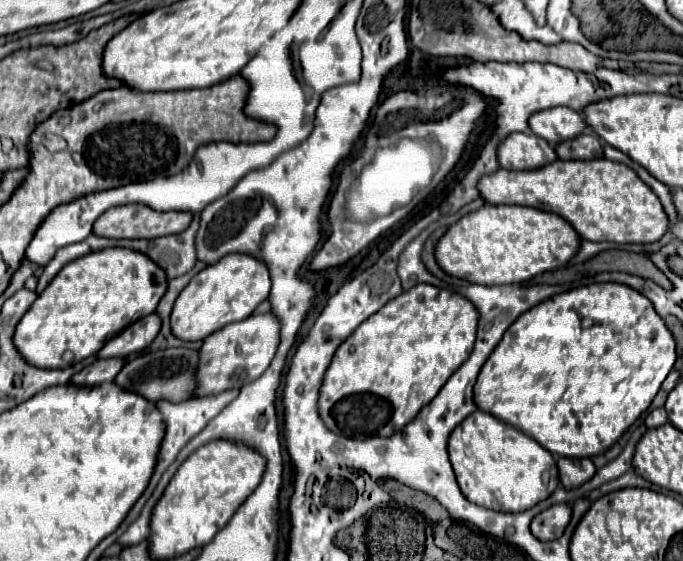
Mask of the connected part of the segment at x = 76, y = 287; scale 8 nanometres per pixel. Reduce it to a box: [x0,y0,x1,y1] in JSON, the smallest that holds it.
[13,249,167,369]

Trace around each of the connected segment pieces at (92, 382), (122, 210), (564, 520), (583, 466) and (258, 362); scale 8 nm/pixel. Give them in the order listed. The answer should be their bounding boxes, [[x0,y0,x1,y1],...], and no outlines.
[[69,359,123,387],[93,205,189,239],[531,503,571,541],[557,457,597,487],[193,313,279,397]]

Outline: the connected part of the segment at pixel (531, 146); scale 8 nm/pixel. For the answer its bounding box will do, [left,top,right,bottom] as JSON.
[497,133,557,171]

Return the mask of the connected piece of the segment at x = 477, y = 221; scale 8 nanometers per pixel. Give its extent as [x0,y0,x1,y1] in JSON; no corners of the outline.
[435,205,581,285]

